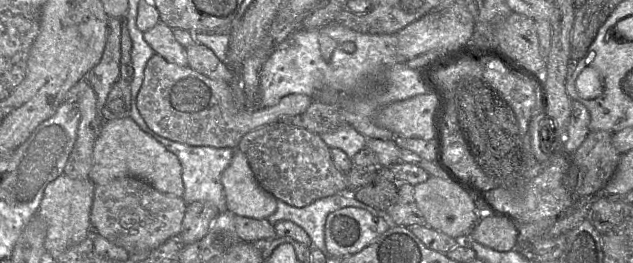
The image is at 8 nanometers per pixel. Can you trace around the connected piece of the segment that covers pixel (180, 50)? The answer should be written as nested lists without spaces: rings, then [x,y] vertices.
[[[160,21],[143,33],[144,40],[156,54],[170,63],[188,66],[186,48],[175,39],[172,29],[166,24]]]

